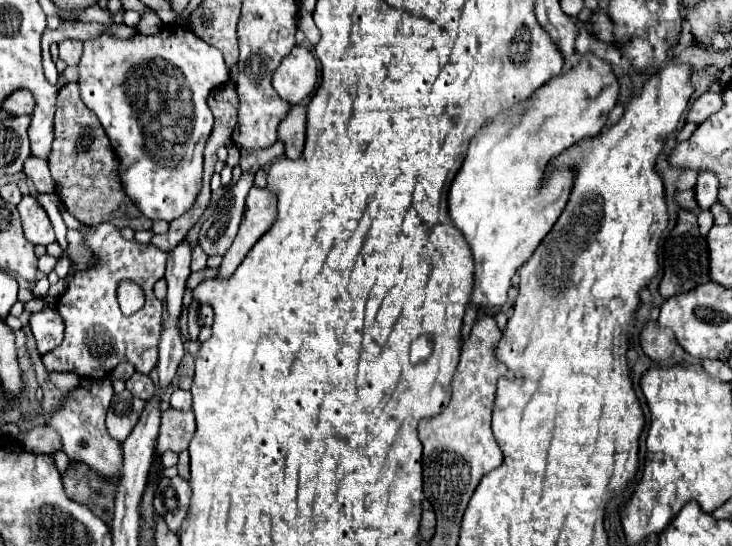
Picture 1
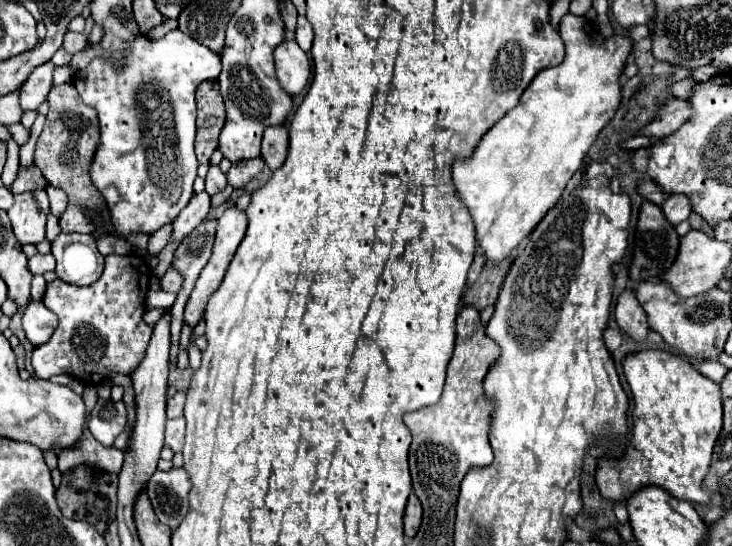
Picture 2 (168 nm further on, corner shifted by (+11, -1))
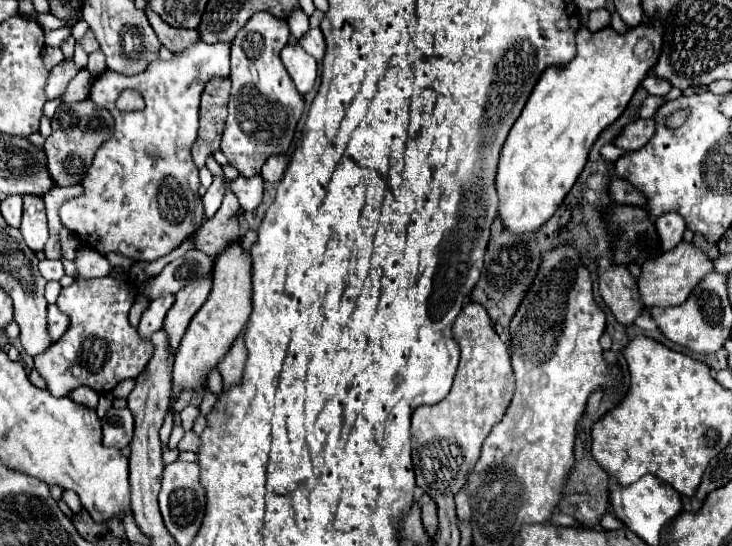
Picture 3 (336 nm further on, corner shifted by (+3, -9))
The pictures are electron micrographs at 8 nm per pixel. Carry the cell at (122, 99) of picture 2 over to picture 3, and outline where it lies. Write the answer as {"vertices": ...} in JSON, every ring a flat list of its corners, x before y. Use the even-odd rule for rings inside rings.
{"vertices":[[202,41,192,47,180,51,180,55,172,55,172,59,156,59,152,67,146,67,144,73,134,77,124,77,114,71,104,71,98,75,90,89,90,99,98,107,106,107,116,125,112,137,98,149,88,175,82,181,84,195,64,201,58,215,64,227,68,227,74,235,78,235,86,245,94,247,102,255,108,251,122,253,134,261,154,261,158,257,168,255,176,249,188,235,192,235,202,223,202,203,198,195,200,179,198,167,192,159,192,143,198,135,198,113,200,113,200,97,206,83,214,77,230,75,230,45,214,43,206,45],[130,85,130,89,138,91,146,107,142,111,118,111,116,99]]}

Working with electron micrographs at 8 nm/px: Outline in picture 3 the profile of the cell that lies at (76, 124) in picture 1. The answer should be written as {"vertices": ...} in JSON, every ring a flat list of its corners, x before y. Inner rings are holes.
{"vertices":[[90,99,78,101,74,105,60,105,56,109,56,115,52,117,52,135,44,143,48,173,52,175,52,181,58,187,82,183,88,165,92,163,100,145,112,135,112,129,114,129,112,115,102,107,96,107]]}

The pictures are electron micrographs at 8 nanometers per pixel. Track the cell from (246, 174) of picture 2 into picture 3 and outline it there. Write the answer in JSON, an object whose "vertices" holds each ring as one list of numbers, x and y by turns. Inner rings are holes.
{"vertices":[[260,175,256,177,238,177,230,183,232,191,236,193,240,207,244,211,254,211,262,203,262,191,264,191,264,179]]}

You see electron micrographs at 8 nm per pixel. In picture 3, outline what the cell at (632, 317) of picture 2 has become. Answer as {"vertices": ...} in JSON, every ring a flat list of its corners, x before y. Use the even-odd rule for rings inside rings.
{"vertices":[[614,265,610,271,600,271,600,295,622,325,634,323,644,309,636,295,636,281,624,269]]}

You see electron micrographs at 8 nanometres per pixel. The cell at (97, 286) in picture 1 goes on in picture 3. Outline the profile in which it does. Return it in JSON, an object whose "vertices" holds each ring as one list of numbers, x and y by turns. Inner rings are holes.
{"vertices":[[90,279,74,281,60,291,58,309,70,317,70,327,60,341,34,357,36,371,44,377,54,397,66,397,72,389,86,385,94,391,112,391,124,379,136,379,152,359,154,343,140,337,128,323,128,311,134,303,136,287,128,279]]}

